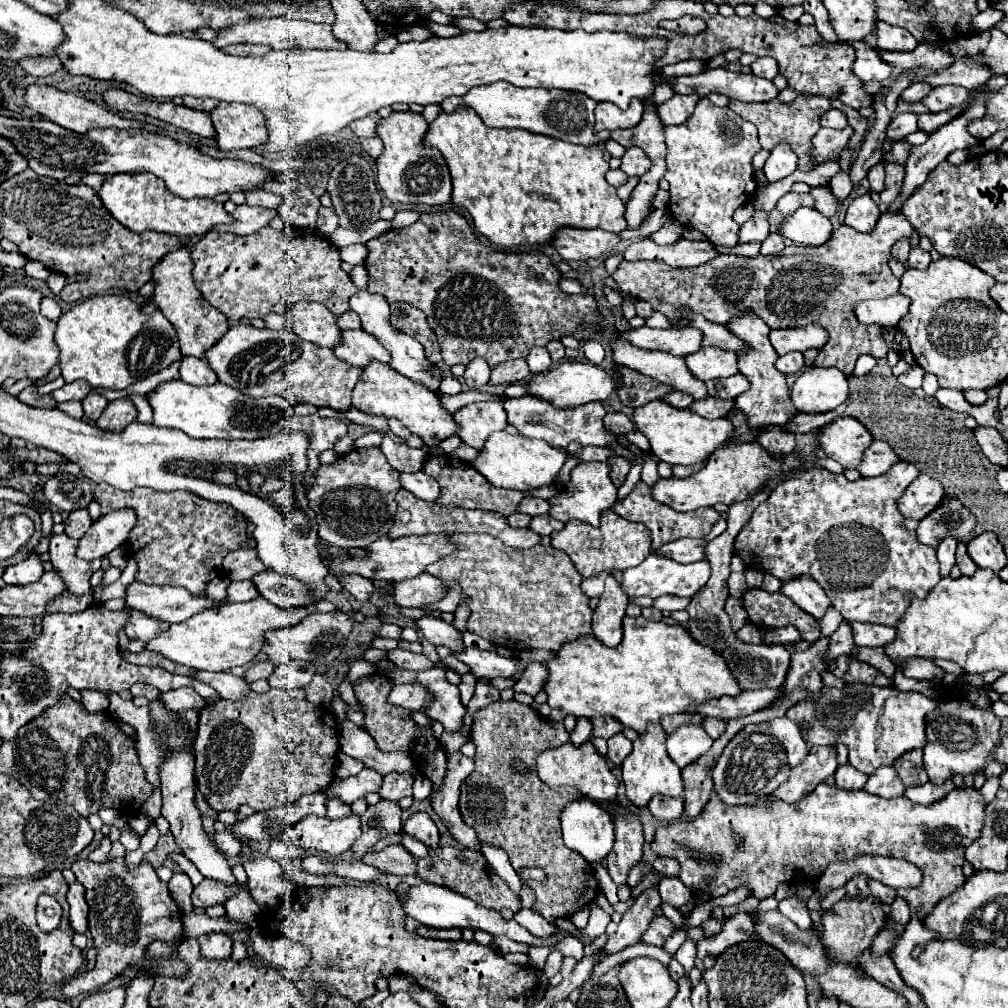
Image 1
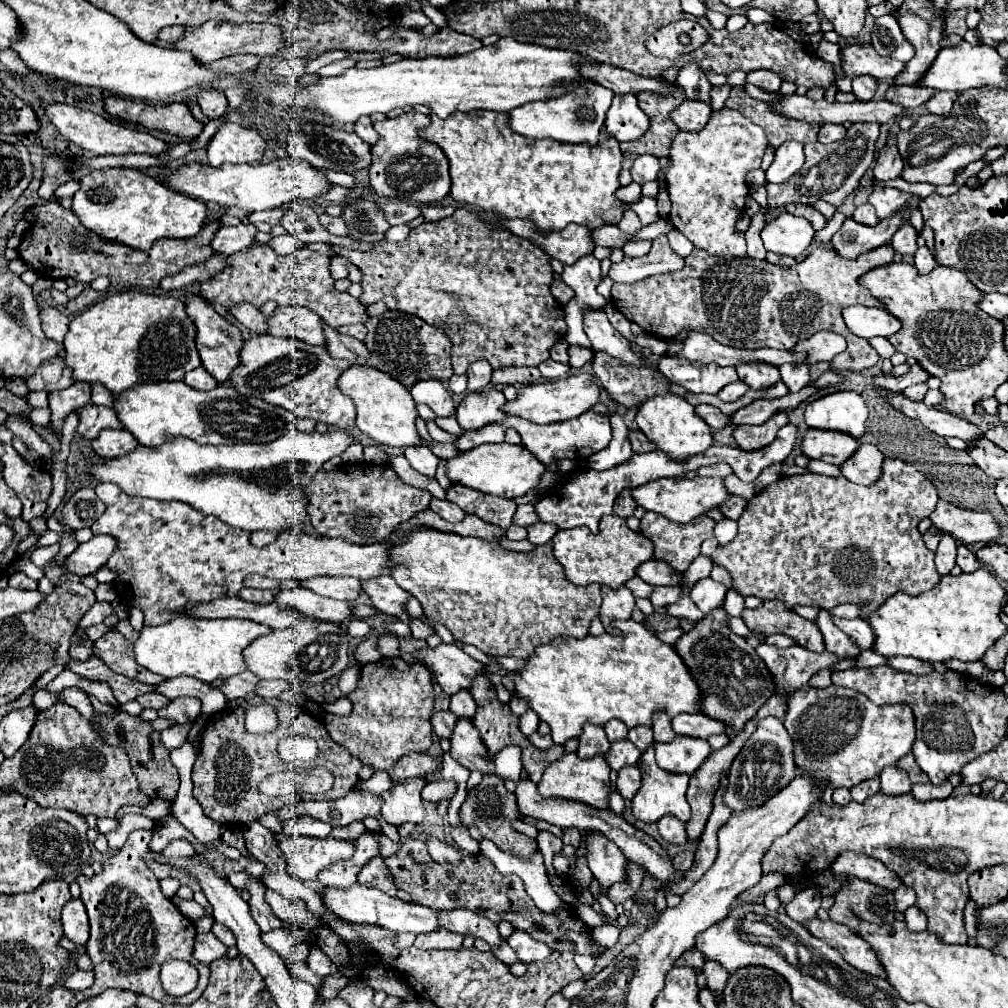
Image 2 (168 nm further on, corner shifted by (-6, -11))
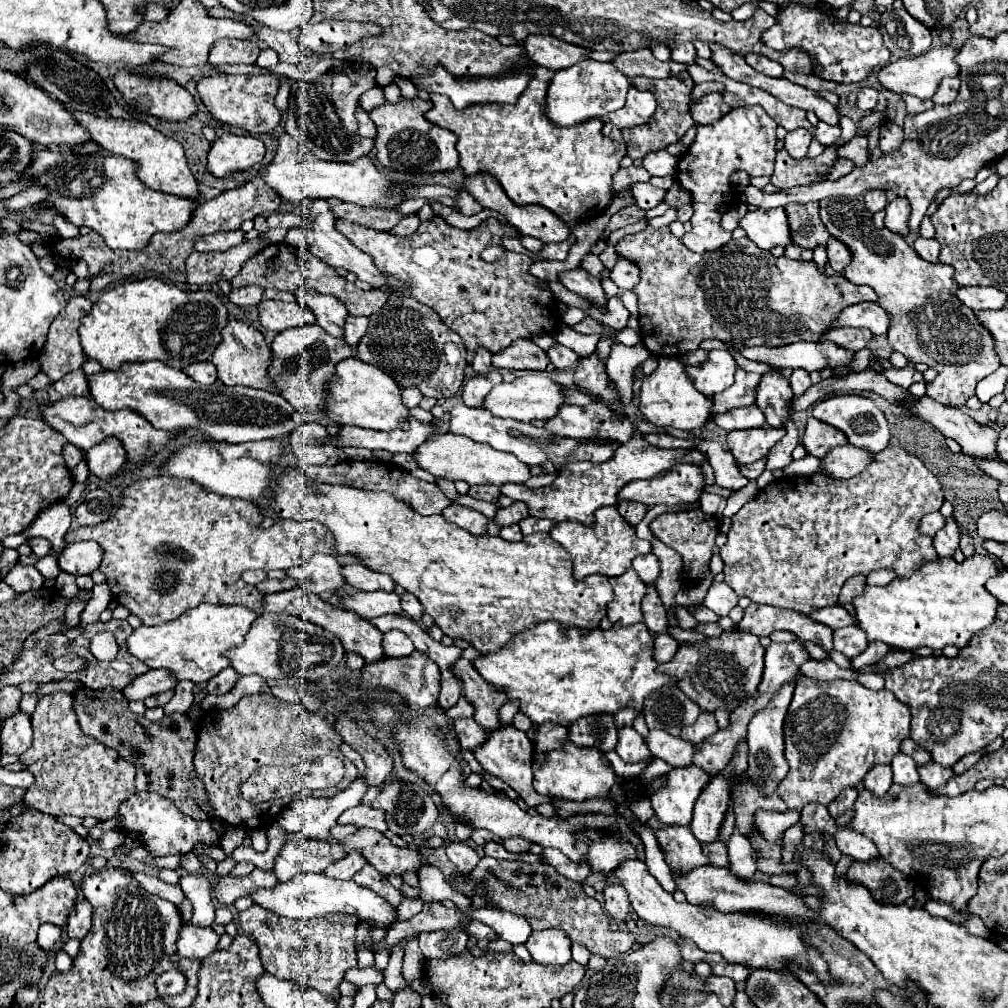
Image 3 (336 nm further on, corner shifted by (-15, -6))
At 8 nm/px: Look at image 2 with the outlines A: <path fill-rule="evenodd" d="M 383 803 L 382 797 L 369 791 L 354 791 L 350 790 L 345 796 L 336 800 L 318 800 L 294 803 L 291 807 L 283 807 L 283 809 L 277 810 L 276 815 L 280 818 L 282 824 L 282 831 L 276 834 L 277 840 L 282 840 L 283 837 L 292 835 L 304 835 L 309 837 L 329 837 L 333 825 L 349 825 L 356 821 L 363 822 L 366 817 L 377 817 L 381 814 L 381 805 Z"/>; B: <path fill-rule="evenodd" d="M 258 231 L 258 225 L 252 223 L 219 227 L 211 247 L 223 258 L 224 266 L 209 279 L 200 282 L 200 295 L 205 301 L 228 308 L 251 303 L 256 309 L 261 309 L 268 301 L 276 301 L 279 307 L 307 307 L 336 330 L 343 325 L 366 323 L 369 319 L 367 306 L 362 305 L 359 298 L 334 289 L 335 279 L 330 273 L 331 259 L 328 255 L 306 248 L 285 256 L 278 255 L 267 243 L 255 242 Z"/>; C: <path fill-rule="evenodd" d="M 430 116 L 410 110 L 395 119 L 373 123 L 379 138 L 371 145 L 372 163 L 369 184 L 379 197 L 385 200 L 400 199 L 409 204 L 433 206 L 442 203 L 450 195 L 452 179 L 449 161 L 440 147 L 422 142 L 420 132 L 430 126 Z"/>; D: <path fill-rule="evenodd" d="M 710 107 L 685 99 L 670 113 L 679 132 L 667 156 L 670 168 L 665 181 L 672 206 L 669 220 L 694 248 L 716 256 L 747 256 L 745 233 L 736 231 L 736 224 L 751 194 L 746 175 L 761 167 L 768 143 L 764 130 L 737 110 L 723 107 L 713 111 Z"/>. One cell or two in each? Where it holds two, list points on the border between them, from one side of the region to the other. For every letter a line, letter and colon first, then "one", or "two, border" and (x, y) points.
A: two, border (283, 822), (294, 815), (305, 813), (312, 814), (332, 825)
B: two, border (254, 242), (231, 254), (222, 253), (220, 255)
C: one
D: two, border (712, 110), (701, 129), (697, 131), (679, 131)

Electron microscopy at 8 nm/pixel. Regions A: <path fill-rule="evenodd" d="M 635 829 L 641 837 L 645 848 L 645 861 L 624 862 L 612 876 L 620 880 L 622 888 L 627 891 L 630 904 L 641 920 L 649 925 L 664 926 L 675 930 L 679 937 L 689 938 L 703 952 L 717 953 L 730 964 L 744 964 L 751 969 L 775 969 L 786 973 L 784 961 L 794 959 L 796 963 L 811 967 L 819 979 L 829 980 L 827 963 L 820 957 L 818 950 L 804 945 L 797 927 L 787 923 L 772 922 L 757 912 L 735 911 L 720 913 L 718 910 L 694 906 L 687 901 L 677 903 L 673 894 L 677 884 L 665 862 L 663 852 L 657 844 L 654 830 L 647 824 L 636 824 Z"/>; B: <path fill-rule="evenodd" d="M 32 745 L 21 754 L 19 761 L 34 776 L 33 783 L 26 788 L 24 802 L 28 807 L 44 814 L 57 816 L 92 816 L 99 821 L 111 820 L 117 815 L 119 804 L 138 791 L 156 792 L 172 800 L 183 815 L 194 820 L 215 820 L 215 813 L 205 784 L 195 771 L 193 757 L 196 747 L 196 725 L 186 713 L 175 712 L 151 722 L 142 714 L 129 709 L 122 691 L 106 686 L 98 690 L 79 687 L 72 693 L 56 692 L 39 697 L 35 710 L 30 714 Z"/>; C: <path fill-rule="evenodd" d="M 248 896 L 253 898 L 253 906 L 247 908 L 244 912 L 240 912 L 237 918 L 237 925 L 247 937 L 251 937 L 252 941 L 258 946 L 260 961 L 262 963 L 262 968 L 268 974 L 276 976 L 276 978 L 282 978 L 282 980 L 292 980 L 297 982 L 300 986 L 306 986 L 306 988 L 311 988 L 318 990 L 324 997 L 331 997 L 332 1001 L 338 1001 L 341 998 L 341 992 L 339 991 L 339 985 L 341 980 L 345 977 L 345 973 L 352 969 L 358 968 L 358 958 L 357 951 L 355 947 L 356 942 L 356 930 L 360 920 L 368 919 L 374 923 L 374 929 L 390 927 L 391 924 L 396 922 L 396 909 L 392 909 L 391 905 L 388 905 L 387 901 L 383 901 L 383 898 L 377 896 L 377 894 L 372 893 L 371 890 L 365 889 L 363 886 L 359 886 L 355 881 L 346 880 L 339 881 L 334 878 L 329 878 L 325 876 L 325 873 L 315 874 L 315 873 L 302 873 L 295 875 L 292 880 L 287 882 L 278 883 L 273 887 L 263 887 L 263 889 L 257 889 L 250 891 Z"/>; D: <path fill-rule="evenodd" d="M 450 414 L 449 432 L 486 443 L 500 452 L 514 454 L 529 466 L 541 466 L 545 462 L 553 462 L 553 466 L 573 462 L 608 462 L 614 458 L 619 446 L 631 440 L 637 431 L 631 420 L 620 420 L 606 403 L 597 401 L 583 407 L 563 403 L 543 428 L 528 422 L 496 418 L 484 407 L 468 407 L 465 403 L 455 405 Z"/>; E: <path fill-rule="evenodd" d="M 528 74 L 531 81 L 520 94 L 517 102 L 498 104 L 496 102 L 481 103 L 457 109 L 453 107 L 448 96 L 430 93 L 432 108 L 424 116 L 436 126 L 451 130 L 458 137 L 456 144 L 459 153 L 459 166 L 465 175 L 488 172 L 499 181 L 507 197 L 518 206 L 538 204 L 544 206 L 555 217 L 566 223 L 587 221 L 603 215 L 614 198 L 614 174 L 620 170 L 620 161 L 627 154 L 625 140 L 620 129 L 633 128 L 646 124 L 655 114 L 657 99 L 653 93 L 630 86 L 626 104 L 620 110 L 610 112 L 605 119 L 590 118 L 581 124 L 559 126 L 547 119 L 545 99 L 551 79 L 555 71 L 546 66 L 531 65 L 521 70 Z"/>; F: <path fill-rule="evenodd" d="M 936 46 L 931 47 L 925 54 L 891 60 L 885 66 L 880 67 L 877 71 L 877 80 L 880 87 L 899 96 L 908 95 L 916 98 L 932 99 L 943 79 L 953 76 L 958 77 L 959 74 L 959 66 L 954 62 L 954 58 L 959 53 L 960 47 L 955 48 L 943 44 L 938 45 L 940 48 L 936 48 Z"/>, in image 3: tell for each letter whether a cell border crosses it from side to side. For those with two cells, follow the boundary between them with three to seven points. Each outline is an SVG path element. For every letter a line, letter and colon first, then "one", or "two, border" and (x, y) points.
A: two, border (644, 861), (648, 871), (672, 895)
B: two, border (72, 693), (71, 708), (76, 724), (86, 736), (112, 748), (134, 768), (137, 791)
C: two, border (253, 905), (260, 905), (276, 915), (295, 919), (339, 913), (354, 915), (359, 920)
D: two, border (544, 428), (556, 435), (579, 438), (603, 437), (622, 442)
E: two, border (603, 120), (601, 130), (604, 134), (607, 134), (613, 128), (619, 129)
F: one

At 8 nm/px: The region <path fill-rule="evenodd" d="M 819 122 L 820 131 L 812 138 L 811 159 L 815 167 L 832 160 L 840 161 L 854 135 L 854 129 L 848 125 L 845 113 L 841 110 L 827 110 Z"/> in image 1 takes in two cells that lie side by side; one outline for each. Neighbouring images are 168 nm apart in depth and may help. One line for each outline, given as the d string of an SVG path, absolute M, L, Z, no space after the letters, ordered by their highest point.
M831 108L820 117L820 127L842 130L848 125L845 113L841 110Z
M846 126L842 130L821 127L812 138L811 159L816 166L826 164L832 160L840 161L844 149L849 147L854 129Z

